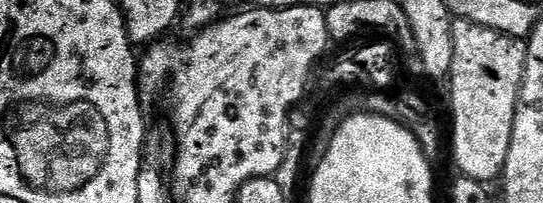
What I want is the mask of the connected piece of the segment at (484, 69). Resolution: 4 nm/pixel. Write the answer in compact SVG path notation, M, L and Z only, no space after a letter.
M455 20L451 23L453 36L453 64L451 65L451 118L455 127L451 130L451 154L455 157L458 173L464 178L472 178L484 184L498 179L503 173L503 165L509 156L509 144L513 136L515 109L519 90L523 87L523 73L527 63L527 47L520 39L499 34L475 22Z

